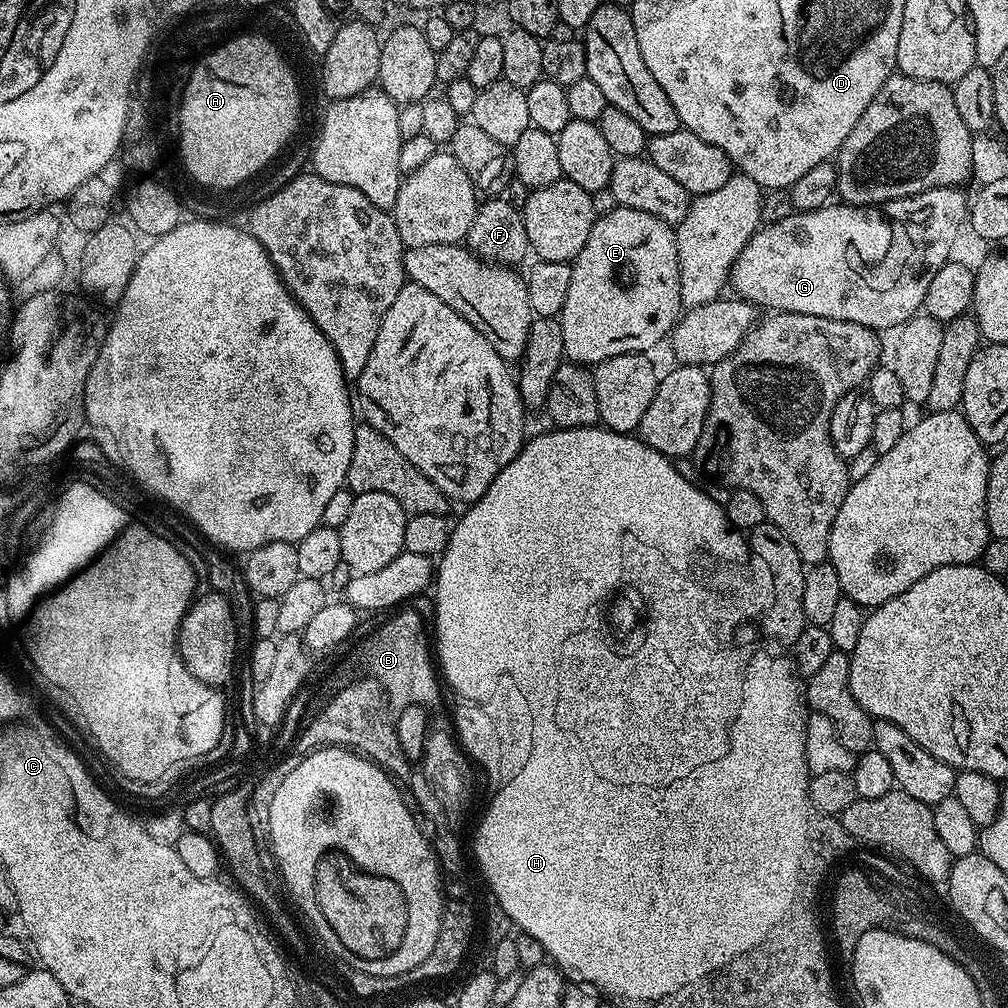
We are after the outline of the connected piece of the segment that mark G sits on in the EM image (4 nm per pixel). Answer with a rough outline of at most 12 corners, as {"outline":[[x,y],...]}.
{"outline":[[969,197],[833,202],[756,229],[730,288],[899,329]]}

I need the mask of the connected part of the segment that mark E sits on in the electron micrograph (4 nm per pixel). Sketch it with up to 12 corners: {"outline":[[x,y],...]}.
{"outline":[[613,207],[571,261],[565,357],[647,353],[682,312],[676,229]]}

